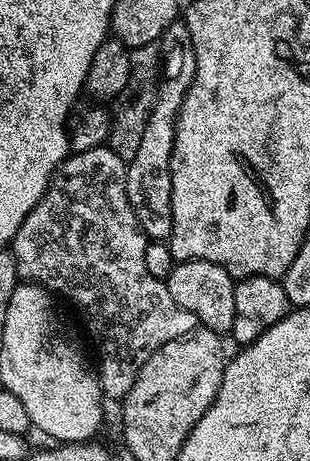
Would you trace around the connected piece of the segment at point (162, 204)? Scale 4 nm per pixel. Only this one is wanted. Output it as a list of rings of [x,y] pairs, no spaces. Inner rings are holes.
[[[175,20],[168,24],[160,39],[160,81],[148,124],[144,124],[136,156],[132,156],[132,160],[126,163],[128,204],[132,204],[132,212],[136,212],[136,220],[150,240],[169,239],[172,232],[172,144],[176,138],[178,113],[195,72],[196,52],[192,48],[192,36],[185,21]]]

